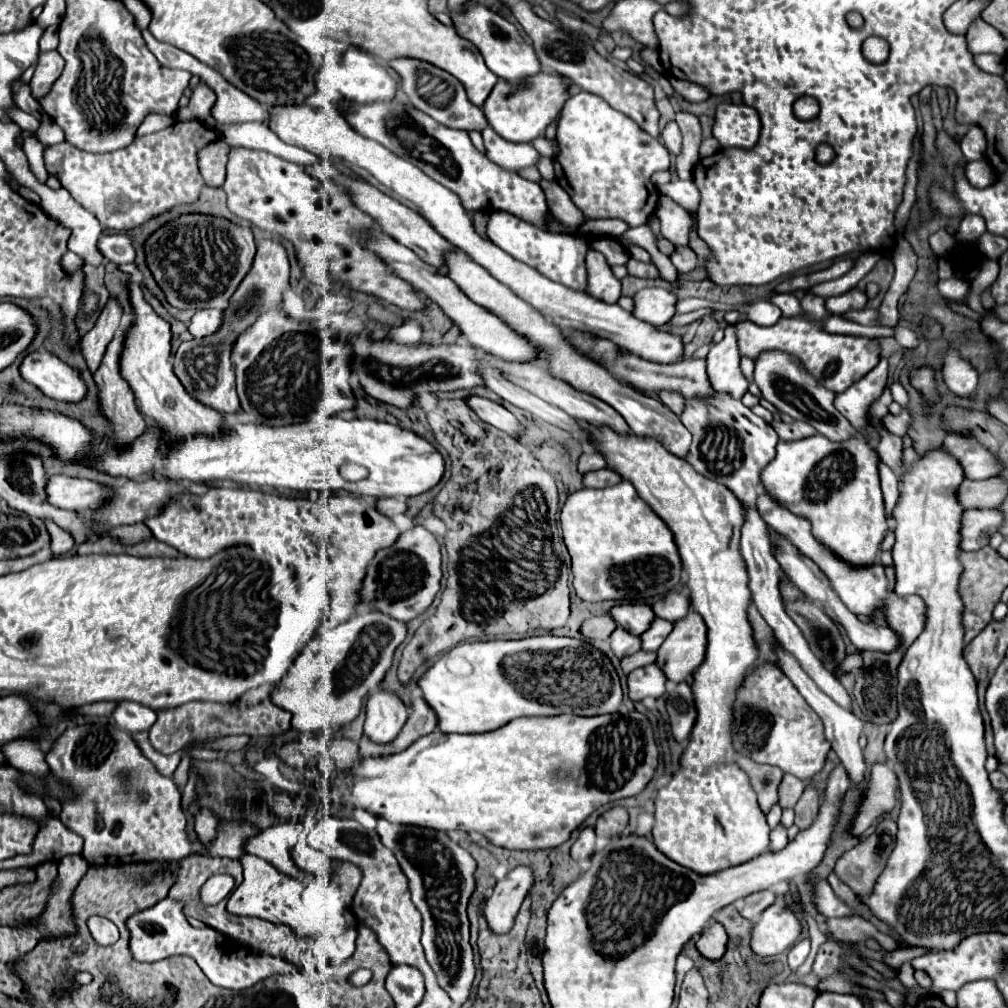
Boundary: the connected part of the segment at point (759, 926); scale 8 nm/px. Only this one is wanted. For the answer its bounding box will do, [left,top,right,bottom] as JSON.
[752,900,802,956]

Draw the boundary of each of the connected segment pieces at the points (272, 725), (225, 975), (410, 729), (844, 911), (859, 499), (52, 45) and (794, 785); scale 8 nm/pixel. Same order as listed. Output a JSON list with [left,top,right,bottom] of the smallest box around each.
[[150,701,290,754],[128,898,290,990],[388,698,436,754],[814,880,854,918],[762,430,888,566],[40,26,58,52],[778,774,804,808]]

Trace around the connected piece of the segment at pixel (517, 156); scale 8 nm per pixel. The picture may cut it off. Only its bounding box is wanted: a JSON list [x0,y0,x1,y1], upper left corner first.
[482,126,540,172]

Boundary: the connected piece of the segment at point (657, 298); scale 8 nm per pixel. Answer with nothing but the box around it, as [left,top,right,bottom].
[632,288,676,326]

